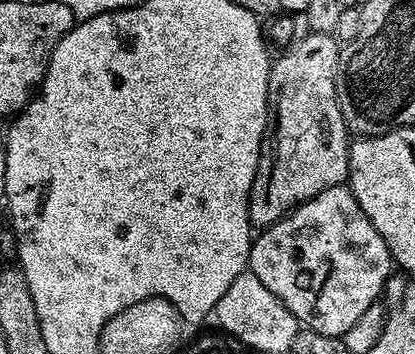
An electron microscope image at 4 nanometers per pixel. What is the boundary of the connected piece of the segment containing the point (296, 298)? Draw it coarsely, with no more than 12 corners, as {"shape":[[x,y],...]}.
{"shape":[[345,185],[258,233],[248,272],[340,338],[389,248]]}

